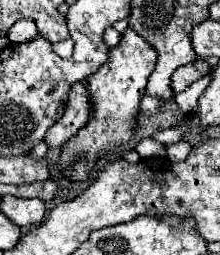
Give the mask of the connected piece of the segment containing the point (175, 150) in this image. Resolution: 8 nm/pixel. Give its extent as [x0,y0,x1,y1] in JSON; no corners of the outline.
[166,141,192,161]

